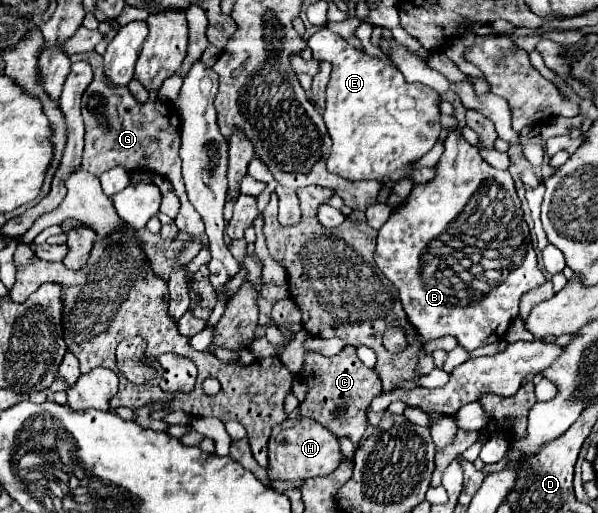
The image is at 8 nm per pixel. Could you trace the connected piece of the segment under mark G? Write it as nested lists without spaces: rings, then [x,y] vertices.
[[[95,51],[79,53],[71,57],[71,62],[85,59],[93,67],[93,81],[85,89],[81,97],[81,113],[85,121],[85,151],[81,167],[93,175],[101,175],[111,167],[125,167],[127,171],[153,171],[171,181],[177,197],[181,199],[181,211],[175,219],[177,227],[191,237],[203,235],[203,221],[199,213],[187,199],[183,175],[181,175],[181,157],[179,157],[179,115],[171,105],[163,105],[159,99],[147,101],[145,105],[137,105],[127,87],[115,89],[107,85],[103,77],[103,57]]]

